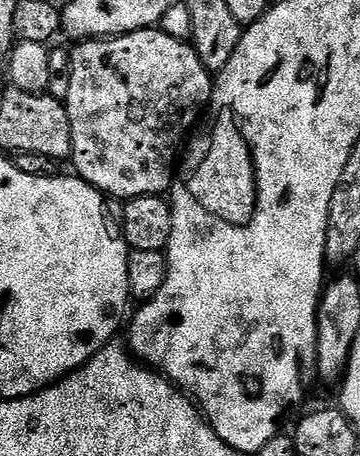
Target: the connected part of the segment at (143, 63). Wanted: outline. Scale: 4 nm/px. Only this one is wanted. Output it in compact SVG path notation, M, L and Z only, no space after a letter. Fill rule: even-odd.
M159 26L137 30L124 36L113 36L101 40L85 40L76 43L70 49L70 53L69 98L65 103L69 114L69 126L71 127L71 154L69 160L70 163L75 163L76 170L74 169L74 171L77 173L78 179L84 180L87 184L92 184L98 192L103 193L104 197L112 198L111 196L116 196L119 202L126 202L135 196L163 196L174 181L177 161L180 159L181 149L184 147L189 133L200 123L207 105L211 103L212 73L208 72L207 67L201 62L201 58L197 58L194 47L187 40L173 38Z

